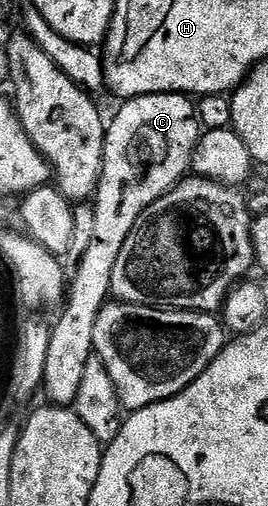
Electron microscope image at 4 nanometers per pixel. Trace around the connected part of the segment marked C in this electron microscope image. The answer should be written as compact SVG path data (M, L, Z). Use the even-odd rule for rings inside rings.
M161 92L155 96L137 96L134 100L125 101L122 109L106 125L106 141L104 142L104 158L102 173L98 183L98 191L92 197L95 210L93 219L93 237L79 262L76 276L69 281L68 295L65 297L66 309L58 321L53 321L48 342L48 362L44 362L44 378L42 388L51 405L73 405L76 394L80 394L80 382L84 378L84 370L92 359L94 352L94 327L103 304L111 299L112 266L116 266L116 258L120 258L120 249L124 247L124 238L132 234L132 226L136 226L136 218L144 214L152 202L164 198L191 171L194 163L194 151L200 135L200 117L196 104L189 95L176 92Z

